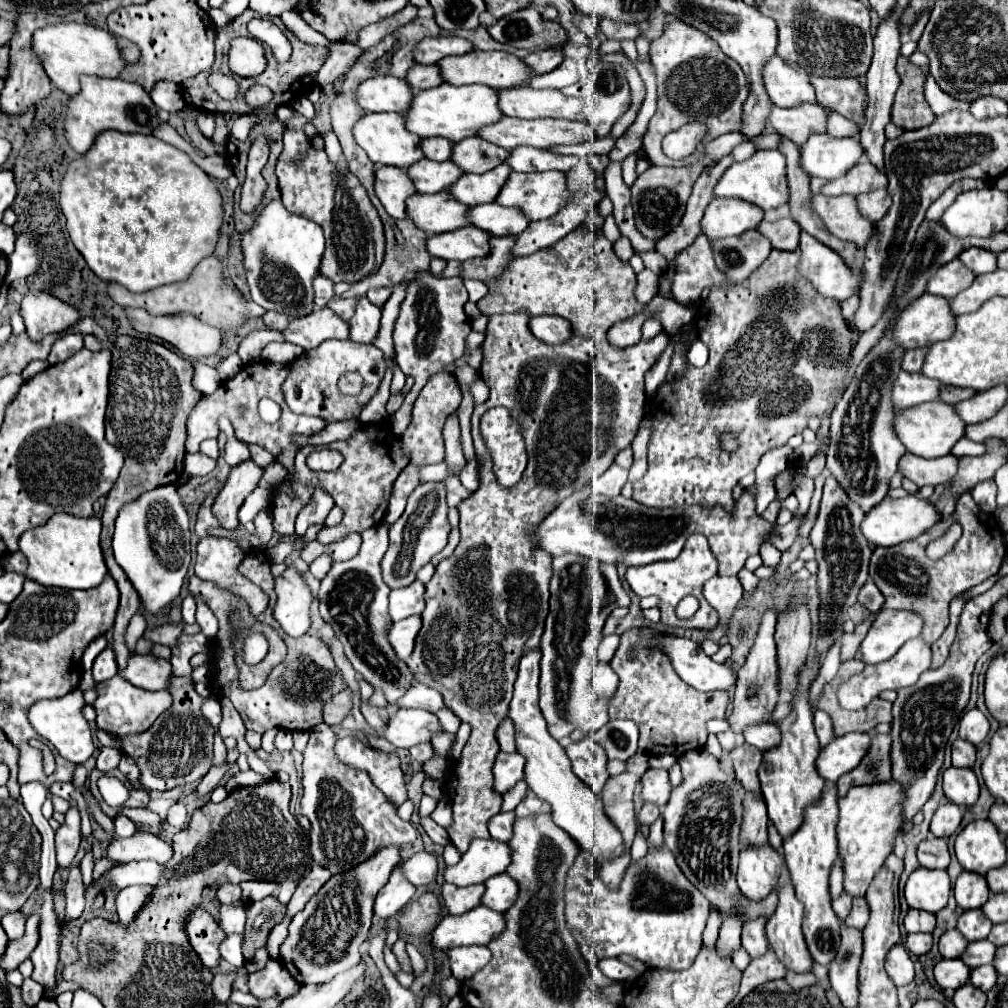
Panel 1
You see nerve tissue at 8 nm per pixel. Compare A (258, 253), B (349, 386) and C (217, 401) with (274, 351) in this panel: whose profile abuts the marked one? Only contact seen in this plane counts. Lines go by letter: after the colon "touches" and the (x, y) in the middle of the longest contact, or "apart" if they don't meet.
A: apart
B: touches (296, 358)
C: touches (275, 361)

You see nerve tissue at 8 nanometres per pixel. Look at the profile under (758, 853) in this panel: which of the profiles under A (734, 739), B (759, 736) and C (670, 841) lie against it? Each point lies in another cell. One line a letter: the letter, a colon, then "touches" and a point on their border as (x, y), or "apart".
A: apart
B: apart
C: touches (738, 886)

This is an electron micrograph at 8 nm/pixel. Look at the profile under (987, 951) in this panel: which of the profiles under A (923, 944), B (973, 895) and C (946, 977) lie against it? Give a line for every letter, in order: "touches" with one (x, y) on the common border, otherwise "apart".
A: apart
B: apart
C: touches (965, 963)

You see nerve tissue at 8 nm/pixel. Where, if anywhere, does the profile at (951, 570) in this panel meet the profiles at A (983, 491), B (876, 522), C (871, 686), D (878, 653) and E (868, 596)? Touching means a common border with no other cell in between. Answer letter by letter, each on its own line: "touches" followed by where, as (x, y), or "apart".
A: touches (978, 505)
B: touches (900, 542)
C: touches (925, 641)
D: touches (909, 610)
E: touches (879, 590)

